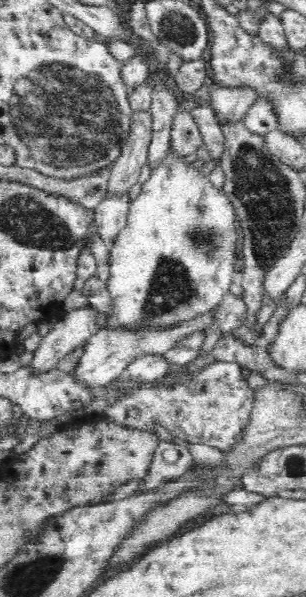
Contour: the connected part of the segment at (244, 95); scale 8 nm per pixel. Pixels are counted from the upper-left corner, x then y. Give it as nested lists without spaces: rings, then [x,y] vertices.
[[[219,86],[211,92],[210,103],[218,120],[241,120],[259,97],[252,86]]]

